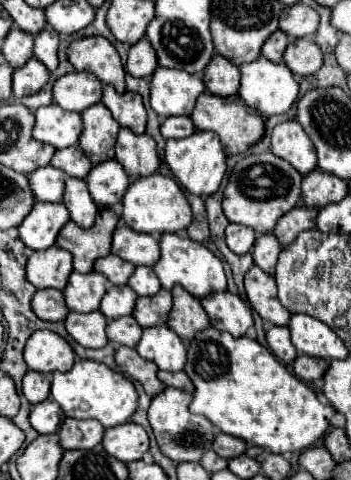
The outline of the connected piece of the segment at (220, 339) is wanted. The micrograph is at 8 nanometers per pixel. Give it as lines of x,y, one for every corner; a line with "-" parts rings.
213,327
199,331
189,343
183,371
195,385
191,413
205,415
223,433
243,439
249,447
259,445
271,453
309,449
325,435
335,415
335,409
323,405
315,391
291,375
269,349

